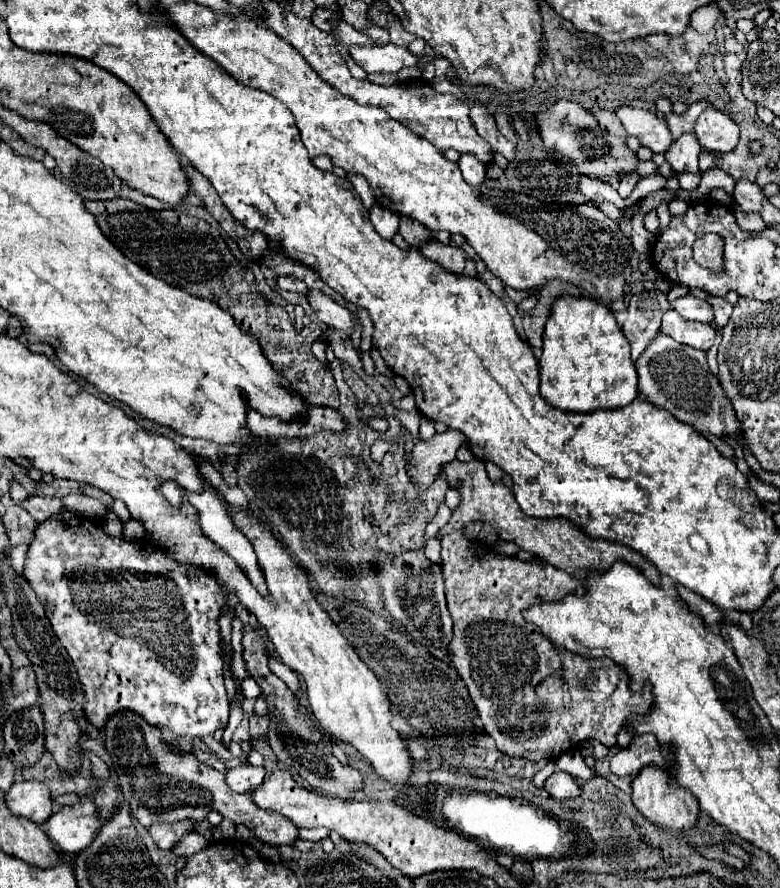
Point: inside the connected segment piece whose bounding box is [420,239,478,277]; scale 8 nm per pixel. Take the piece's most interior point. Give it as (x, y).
(452, 258)

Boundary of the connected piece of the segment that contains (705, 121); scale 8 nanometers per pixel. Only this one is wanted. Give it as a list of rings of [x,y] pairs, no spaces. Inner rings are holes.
[[[712,107],[702,111],[702,115],[694,125],[694,133],[704,149],[720,153],[734,151],[740,137],[738,125],[726,113]]]

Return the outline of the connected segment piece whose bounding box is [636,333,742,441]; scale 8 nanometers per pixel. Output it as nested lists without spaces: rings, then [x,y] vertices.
[[[660,333],[636,361],[636,369],[640,371],[638,389],[644,399],[670,411],[678,421],[692,425],[700,433],[712,433],[720,439],[726,435],[738,441],[736,433],[742,433],[742,423],[736,419],[722,385],[710,373],[704,351],[676,343],[672,337]]]

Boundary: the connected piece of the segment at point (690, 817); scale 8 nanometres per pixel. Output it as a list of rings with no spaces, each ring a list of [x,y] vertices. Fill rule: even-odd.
[[[646,765],[632,781],[632,801],[636,809],[654,825],[668,827],[672,831],[686,831],[696,825],[698,819],[698,801],[686,789],[680,789],[678,783],[670,783],[670,773],[656,765]]]

